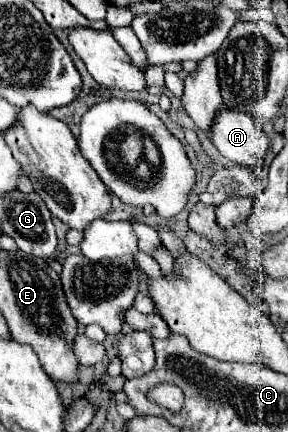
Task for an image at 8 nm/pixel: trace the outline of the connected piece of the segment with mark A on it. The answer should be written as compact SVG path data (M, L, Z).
M223 109L223 113L219 113L219 117L215 119L215 129L211 129L211 141L225 159L245 167L261 167L269 149L269 139L255 125L255 119L247 117L247 113L231 113L229 109Z

